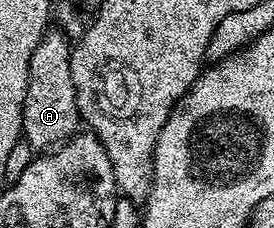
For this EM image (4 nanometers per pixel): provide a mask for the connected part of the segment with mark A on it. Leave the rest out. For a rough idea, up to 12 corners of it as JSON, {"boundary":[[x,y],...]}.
{"boundary":[[44,32],[30,57],[22,139],[48,153],[82,120],[73,44]]}

